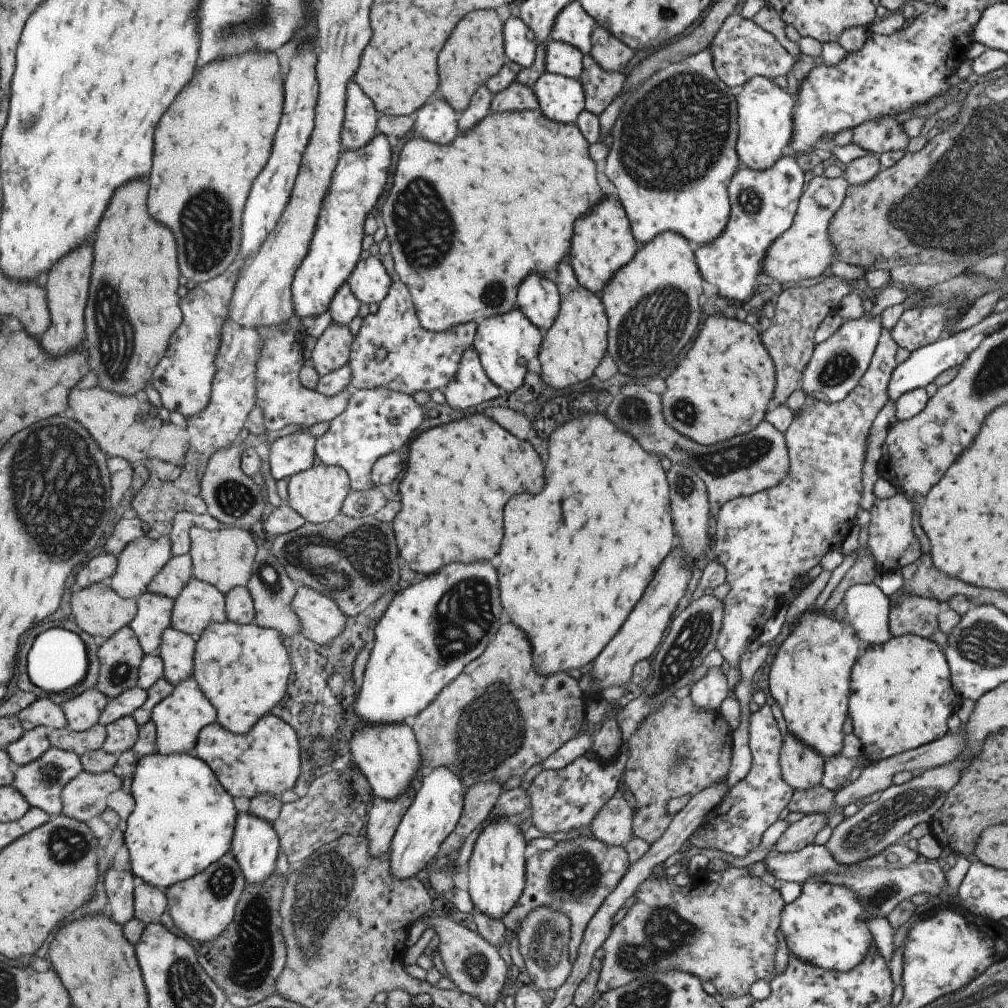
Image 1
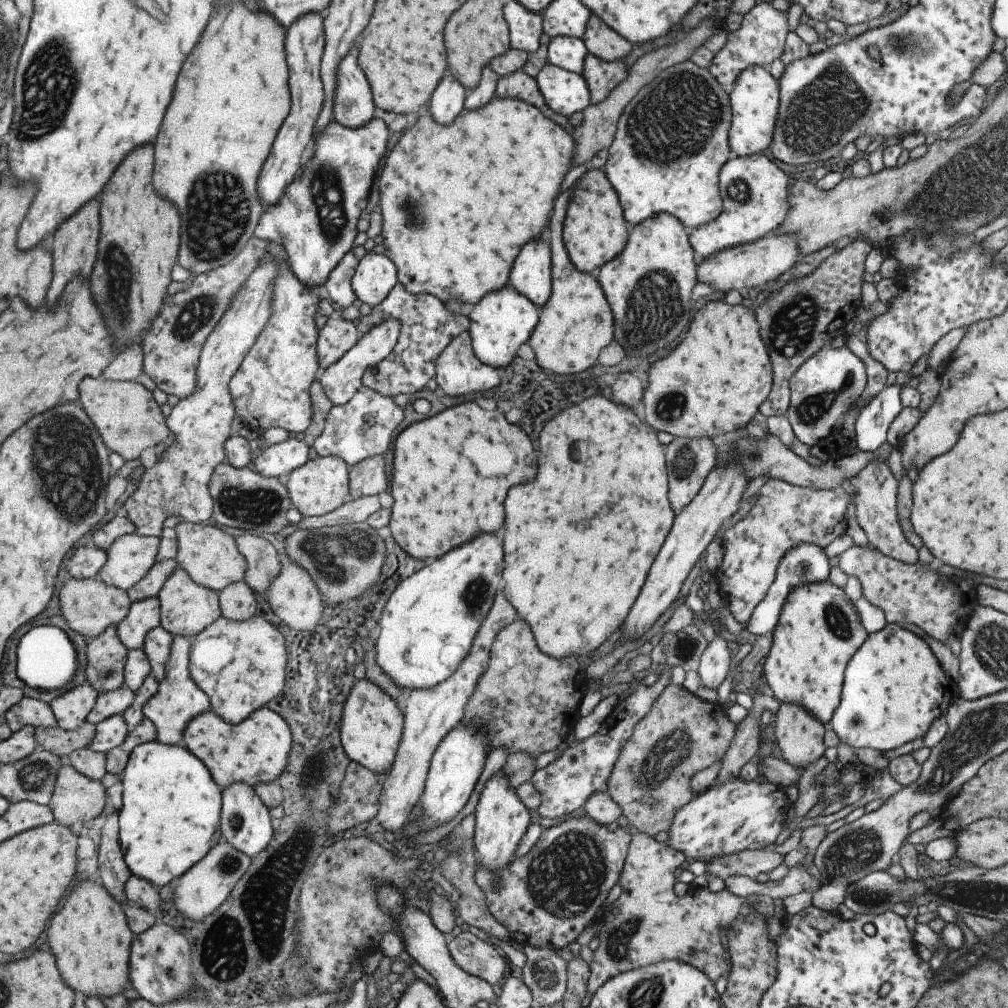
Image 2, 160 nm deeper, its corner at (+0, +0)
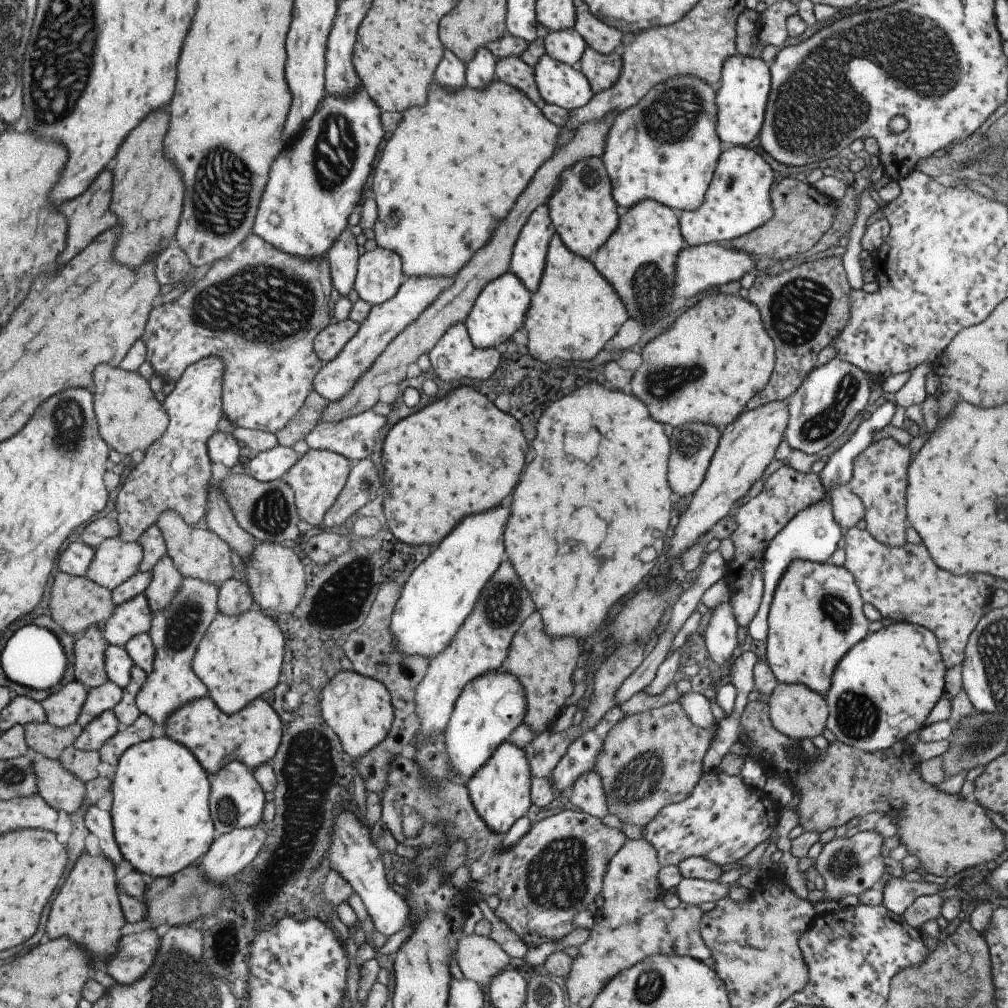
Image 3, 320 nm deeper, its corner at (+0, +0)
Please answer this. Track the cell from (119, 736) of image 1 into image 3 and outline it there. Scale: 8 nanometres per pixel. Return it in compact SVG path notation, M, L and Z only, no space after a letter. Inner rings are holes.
M107 710L82 727L80 736L75 738L72 746L83 751L99 751L107 740L111 740L111 736L115 736L120 727L113 712Z

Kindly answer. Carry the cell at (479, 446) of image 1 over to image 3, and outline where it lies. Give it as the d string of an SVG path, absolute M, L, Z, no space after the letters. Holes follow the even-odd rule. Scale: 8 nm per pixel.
M466 385L455 386L445 398L441 397L409 414L407 418L395 422L385 434L381 448L381 480L385 486L382 497L383 521L387 523L391 535L405 544L439 542L463 516L497 506L513 490L517 474L523 468L525 450L527 442L515 418L497 410L485 396L475 392L473 388Z

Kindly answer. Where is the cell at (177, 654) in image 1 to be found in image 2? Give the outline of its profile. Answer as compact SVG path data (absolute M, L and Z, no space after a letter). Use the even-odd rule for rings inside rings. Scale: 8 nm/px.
M160 626L146 632L140 648L147 657L150 666L150 675L159 682L164 675L164 664L166 663L172 634L163 630Z

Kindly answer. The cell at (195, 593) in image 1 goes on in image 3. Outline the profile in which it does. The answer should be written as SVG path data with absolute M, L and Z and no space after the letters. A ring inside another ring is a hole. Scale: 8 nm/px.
M162 555L149 572L151 574L150 583L147 584L142 594L153 614L164 609L171 601L182 583L182 577L166 555Z

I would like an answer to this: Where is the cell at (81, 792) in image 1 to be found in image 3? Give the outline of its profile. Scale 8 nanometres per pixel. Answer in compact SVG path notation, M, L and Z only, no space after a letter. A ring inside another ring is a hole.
M30 754L37 795L50 808L63 810L67 814L83 809L81 802L85 798L85 782L67 772L58 759Z

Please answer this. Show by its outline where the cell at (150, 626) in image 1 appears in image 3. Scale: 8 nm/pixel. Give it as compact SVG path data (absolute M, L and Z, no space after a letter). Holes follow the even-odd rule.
M139 594L114 608L103 626L105 643L123 647L127 640L140 633L147 633L152 613L143 594Z

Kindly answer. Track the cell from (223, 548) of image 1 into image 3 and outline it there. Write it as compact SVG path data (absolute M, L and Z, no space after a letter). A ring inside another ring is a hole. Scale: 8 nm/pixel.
M162 511L154 522L156 528L161 532L165 546L165 555L177 568L178 574L183 577L192 577L209 583L221 584L232 577L233 565L236 558L225 542L222 542L215 534L206 528L184 524L174 511Z

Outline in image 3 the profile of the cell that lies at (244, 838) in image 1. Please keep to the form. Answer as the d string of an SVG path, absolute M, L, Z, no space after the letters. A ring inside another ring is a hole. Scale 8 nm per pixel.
M227 762L227 766L219 768L219 772L209 777L209 780L209 812L217 834L230 832L232 829L251 828L262 821L261 815L266 803L264 793L255 782L252 772L243 764Z

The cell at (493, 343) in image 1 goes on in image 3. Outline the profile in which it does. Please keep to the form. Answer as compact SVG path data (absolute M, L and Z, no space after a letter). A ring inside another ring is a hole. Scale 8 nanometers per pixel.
M509 271L485 284L479 296L475 298L471 312L462 320L472 346L479 349L499 349L501 344L523 326L523 318L527 314L530 300L530 293Z

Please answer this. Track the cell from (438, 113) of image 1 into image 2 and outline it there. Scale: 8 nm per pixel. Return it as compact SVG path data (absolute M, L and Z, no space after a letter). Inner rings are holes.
M449 72L443 74L429 102L431 116L435 116L435 120L439 120L441 124L449 124L461 112L466 93L467 90L454 76Z

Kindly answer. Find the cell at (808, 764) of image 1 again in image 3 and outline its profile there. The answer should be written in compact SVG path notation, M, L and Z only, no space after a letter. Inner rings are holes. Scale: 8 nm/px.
M778 684L769 695L766 704L772 728L779 734L791 738L793 742L800 743L803 739L812 740L815 736L821 735L826 728L827 705L825 697L811 692L803 684Z

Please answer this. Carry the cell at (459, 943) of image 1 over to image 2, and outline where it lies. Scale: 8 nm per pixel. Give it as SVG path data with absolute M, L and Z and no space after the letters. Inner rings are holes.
M463 931L446 945L453 962L467 974L479 977L491 986L501 980L506 958L484 938L480 940Z

